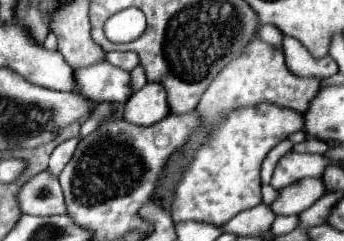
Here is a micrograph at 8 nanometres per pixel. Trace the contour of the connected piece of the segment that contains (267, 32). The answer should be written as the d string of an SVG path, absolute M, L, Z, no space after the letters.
M262 24L260 30L258 30L258 38L262 38L264 42L276 46L276 48L282 48L282 32L276 28L276 26L268 26L268 24Z

